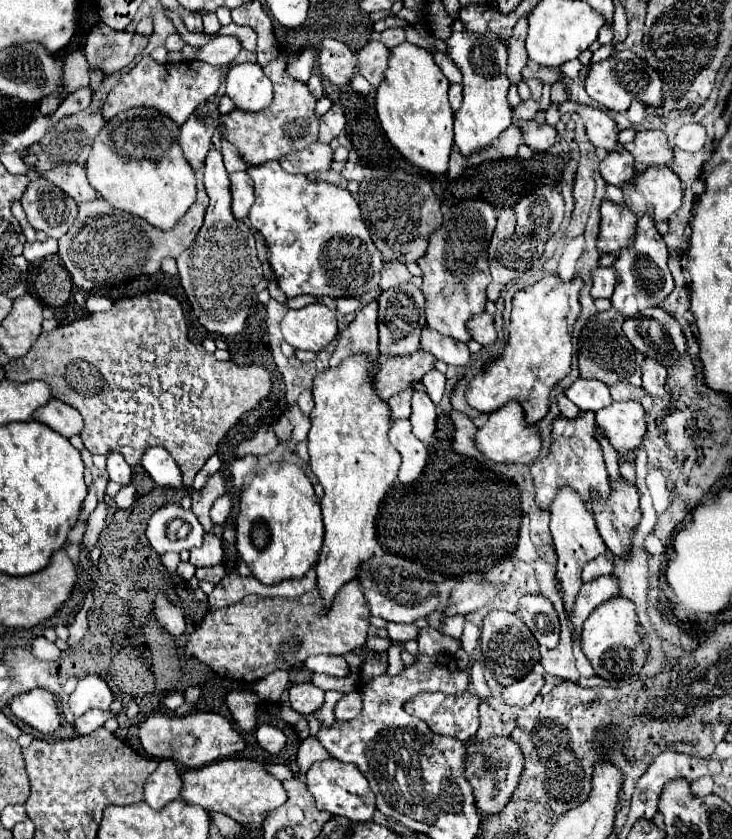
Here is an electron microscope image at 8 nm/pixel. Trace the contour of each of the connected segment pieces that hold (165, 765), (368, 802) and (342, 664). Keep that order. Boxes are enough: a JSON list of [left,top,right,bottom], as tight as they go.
[[144,760,182,810],[306,758,376,822],[306,656,350,678]]

